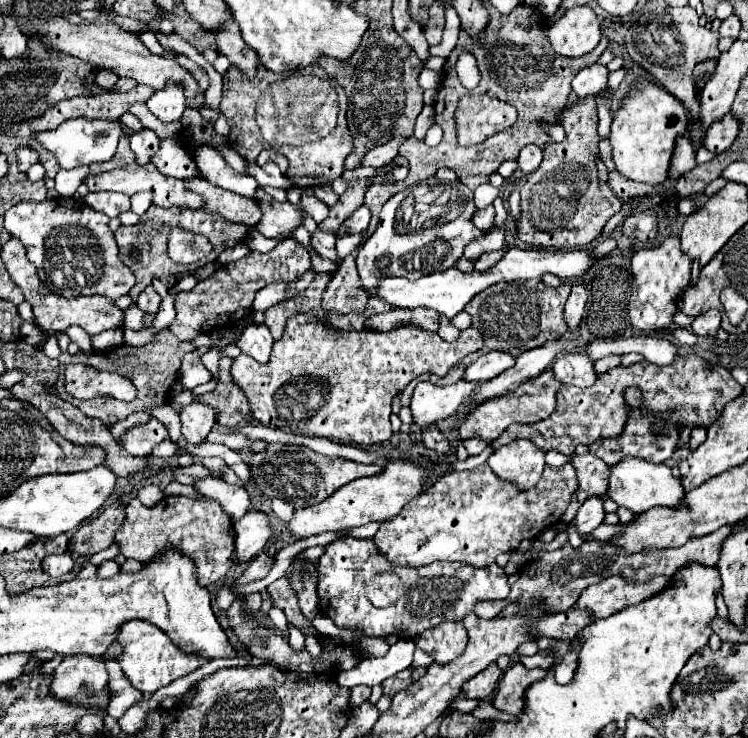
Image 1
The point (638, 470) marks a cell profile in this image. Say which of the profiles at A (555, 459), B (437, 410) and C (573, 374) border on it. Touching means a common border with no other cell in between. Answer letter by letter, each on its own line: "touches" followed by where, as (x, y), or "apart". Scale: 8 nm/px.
A: apart
B: apart
C: apart

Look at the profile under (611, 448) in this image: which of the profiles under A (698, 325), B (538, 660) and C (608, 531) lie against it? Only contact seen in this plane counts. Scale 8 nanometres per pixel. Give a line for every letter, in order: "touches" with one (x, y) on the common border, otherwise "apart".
A: apart
B: apart
C: apart

